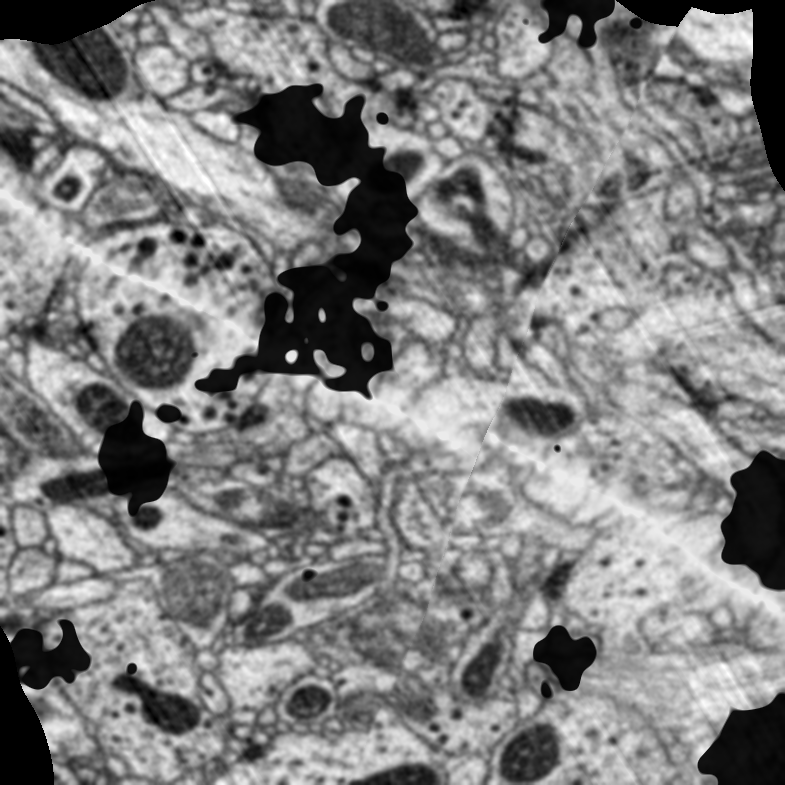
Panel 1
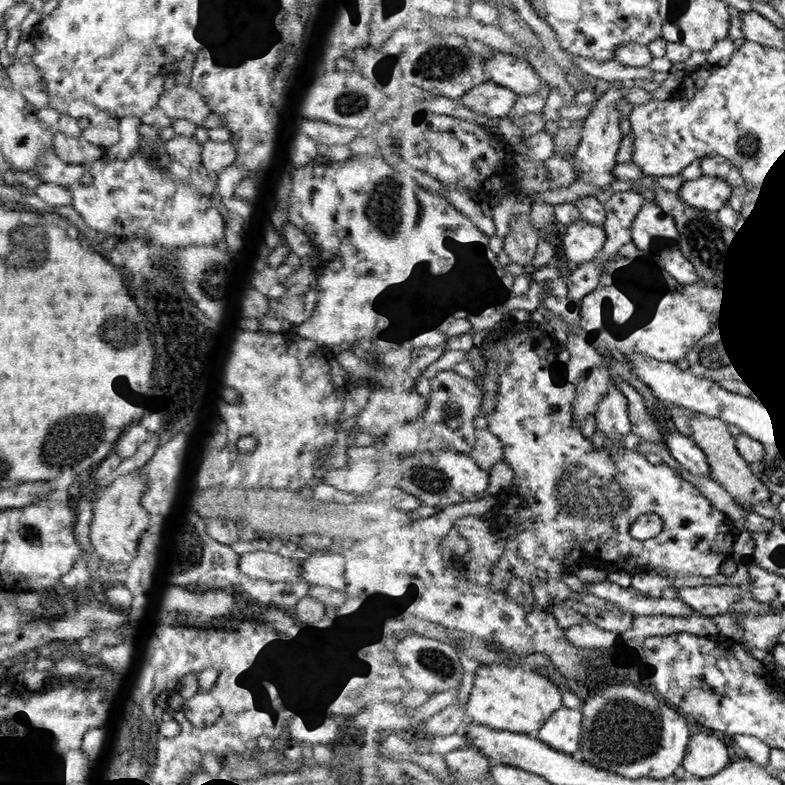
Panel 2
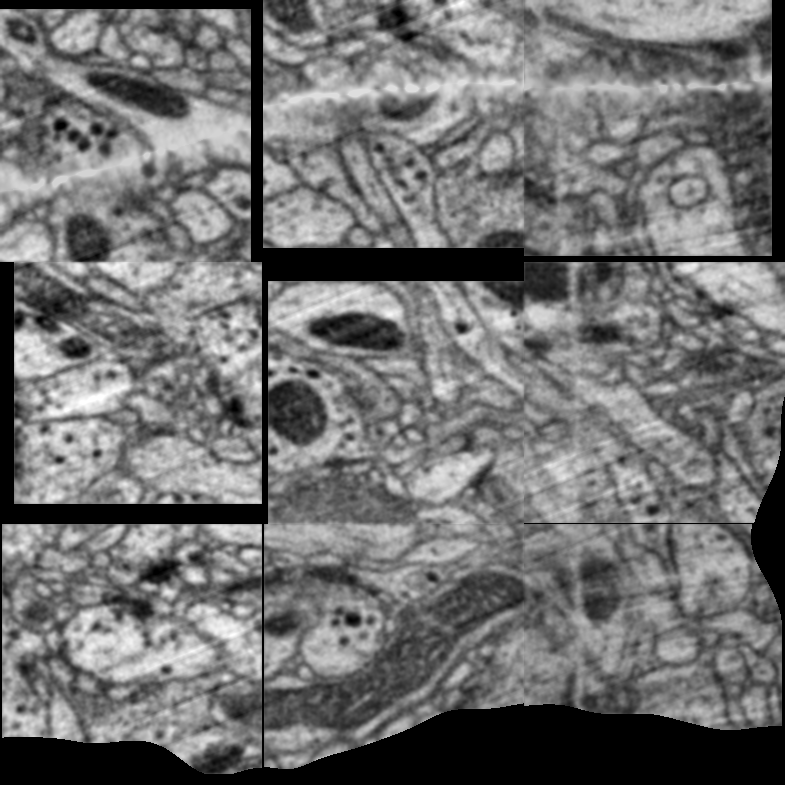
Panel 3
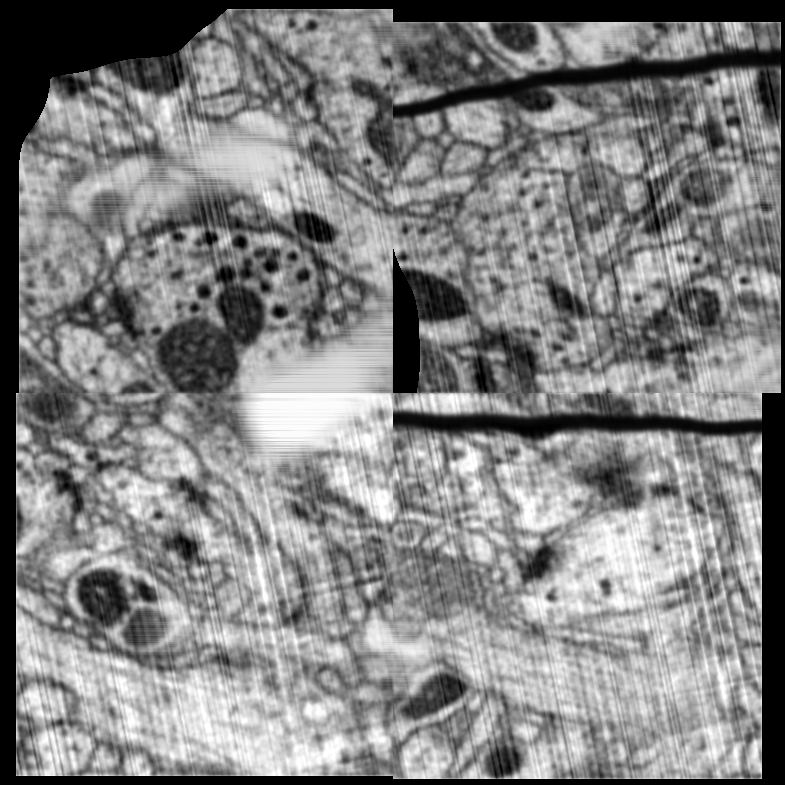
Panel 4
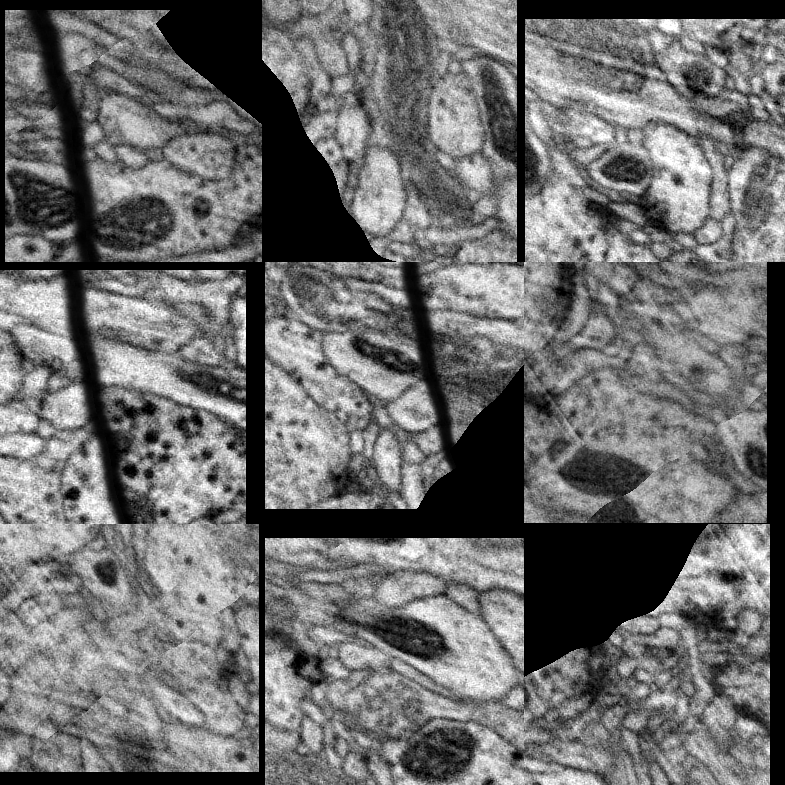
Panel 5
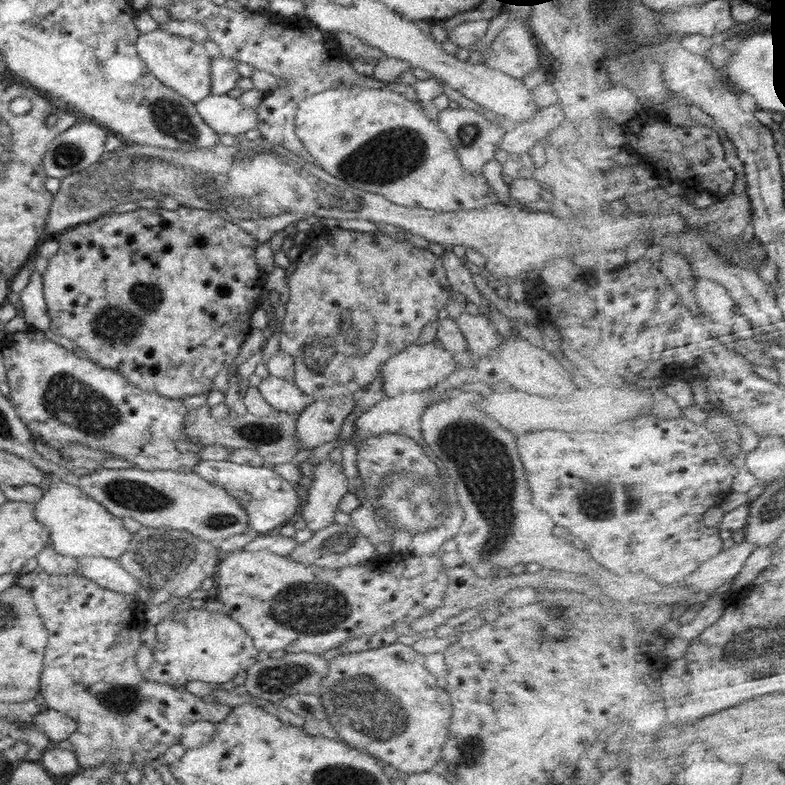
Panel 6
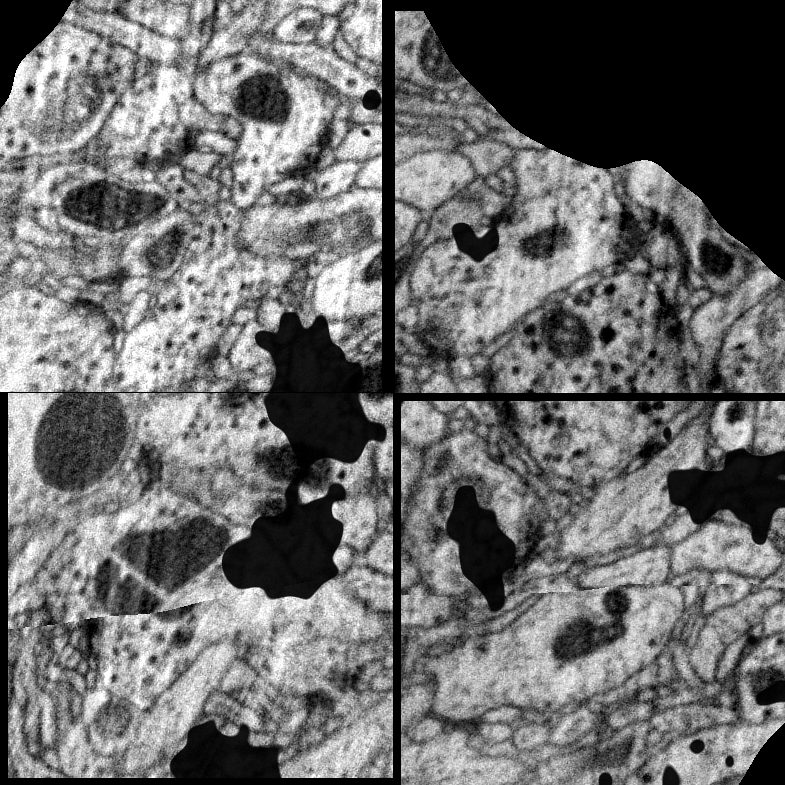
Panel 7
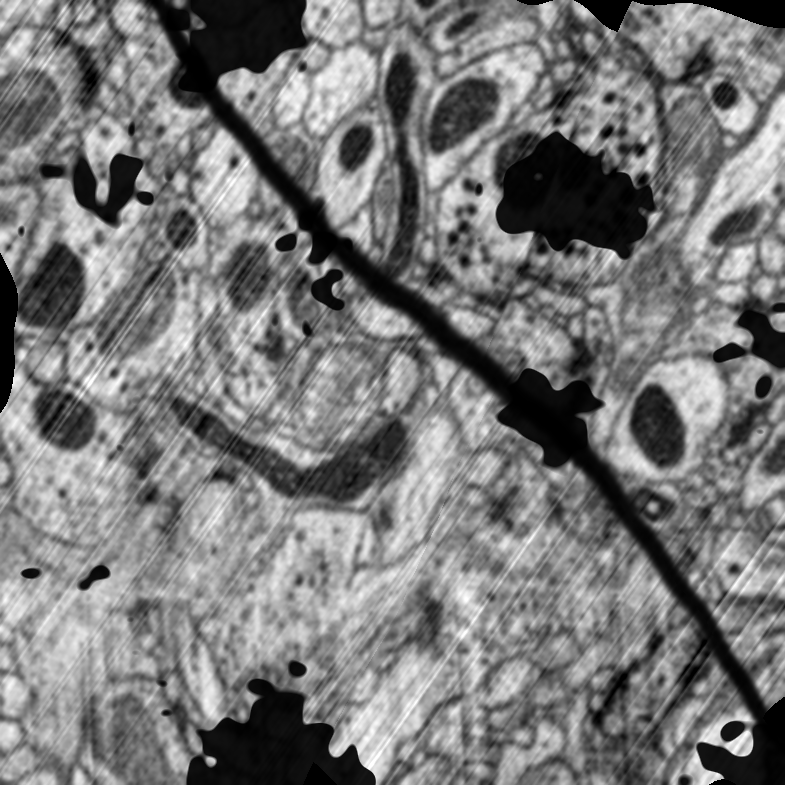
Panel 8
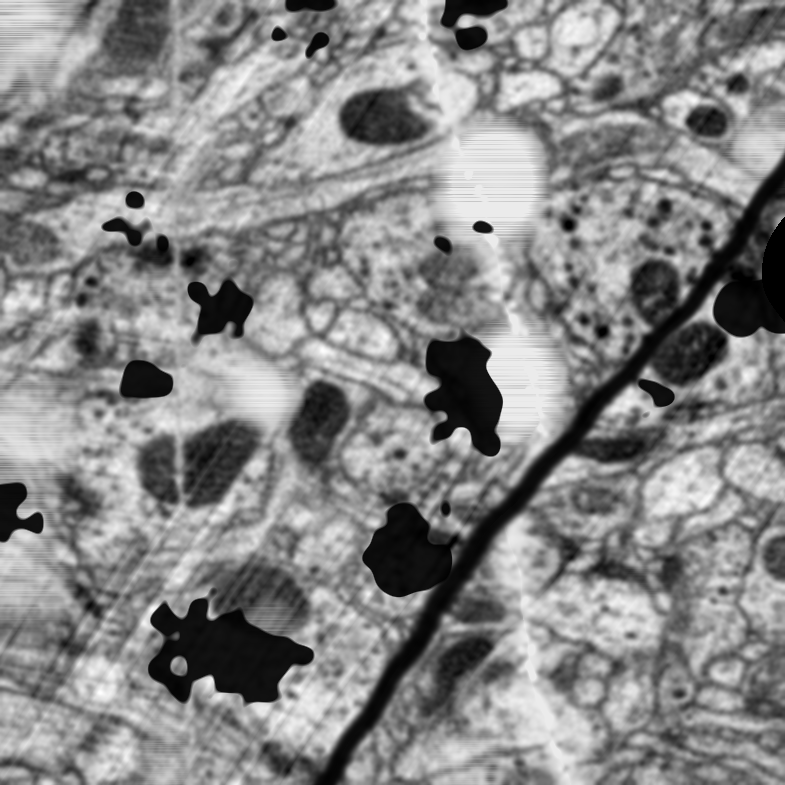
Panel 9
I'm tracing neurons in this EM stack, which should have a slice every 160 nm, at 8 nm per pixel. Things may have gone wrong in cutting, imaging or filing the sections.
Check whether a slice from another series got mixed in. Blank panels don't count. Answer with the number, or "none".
2

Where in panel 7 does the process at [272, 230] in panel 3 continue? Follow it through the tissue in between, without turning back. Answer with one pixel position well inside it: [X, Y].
[351, 522]

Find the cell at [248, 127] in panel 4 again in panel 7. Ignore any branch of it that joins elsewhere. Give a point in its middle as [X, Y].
[645, 571]

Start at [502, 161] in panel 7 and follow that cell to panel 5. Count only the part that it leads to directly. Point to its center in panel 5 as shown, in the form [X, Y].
[412, 492]

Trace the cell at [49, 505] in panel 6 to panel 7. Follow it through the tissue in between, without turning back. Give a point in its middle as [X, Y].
[425, 181]

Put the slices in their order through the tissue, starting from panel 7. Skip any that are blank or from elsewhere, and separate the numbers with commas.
7, 9, 6, 8, 1, 4, 5, 3

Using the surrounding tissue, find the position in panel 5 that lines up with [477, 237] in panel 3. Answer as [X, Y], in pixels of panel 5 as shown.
[637, 514]

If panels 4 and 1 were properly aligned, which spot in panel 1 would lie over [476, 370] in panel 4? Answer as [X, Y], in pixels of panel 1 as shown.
[83, 776]

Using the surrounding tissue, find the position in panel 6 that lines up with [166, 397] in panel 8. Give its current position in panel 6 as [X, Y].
[435, 666]

